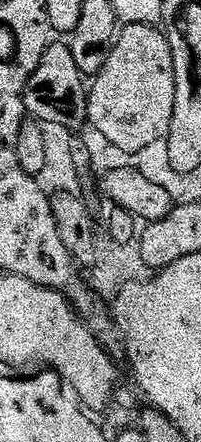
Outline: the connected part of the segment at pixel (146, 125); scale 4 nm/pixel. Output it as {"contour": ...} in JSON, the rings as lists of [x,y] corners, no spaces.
{"contour":[[[124,24],[120,28],[117,42],[113,44],[113,52],[107,65],[92,80],[88,92],[88,122],[93,122],[96,134],[113,139],[124,149],[138,148],[143,152],[156,148],[157,143],[168,136],[169,128],[174,126],[170,111],[175,110],[175,65],[171,45],[164,30],[153,25]]]}

